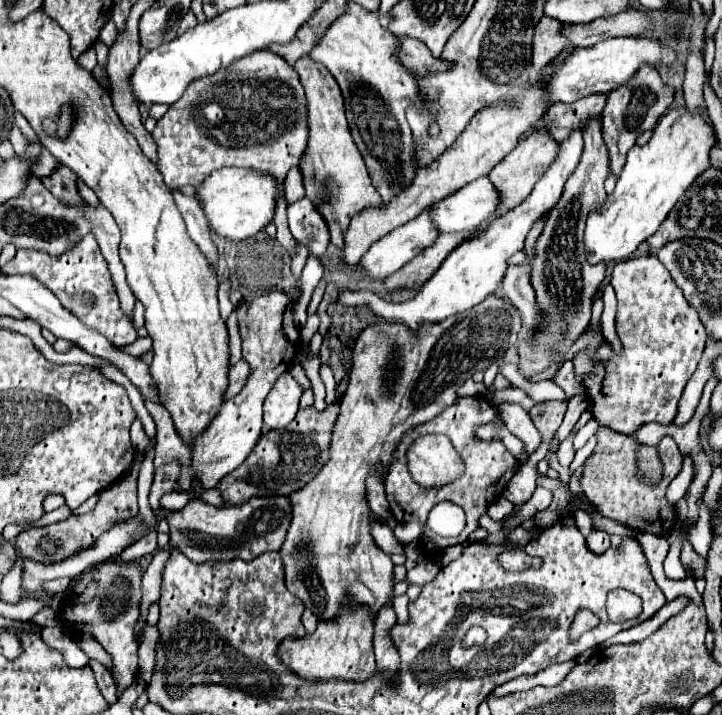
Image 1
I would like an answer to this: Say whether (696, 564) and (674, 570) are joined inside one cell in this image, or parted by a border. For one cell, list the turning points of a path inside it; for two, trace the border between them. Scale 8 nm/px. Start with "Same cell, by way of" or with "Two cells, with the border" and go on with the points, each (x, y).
Two cells, with the border (682, 542), (683, 548), (681, 561), (684, 565), (685, 571), (688, 571), (689, 575)

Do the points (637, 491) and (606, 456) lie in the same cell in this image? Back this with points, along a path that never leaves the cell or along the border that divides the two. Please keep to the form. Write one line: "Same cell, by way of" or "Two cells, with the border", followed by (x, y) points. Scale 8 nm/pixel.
Same cell, by way of (621, 478)

